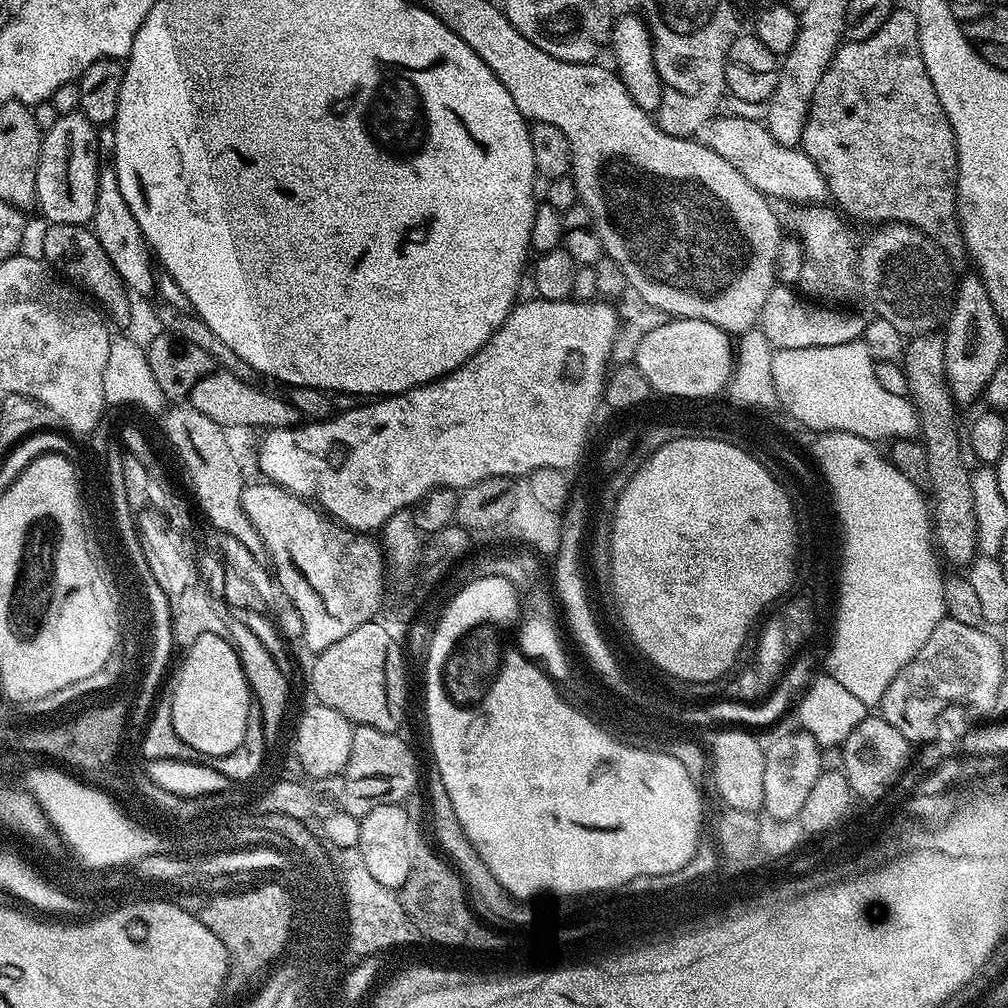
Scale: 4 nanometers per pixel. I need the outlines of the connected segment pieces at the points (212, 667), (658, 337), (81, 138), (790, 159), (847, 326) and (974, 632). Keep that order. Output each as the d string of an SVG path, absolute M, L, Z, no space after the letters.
M202 633L187 648L183 667L174 678L178 682L176 711L170 719L178 738L198 754L202 750L232 748L242 731L242 716L252 693L232 642L218 634Z
M668 318L658 330L650 330L650 334L638 342L634 362L664 392L701 393L712 398L715 392L723 393L732 379L734 340L729 333L710 322Z
M79 113L56 118L40 141L38 174L36 175L37 207L50 224L87 225L93 216L97 198L97 174L100 162L95 153L96 128Z
M722 116L713 119L710 125L711 132L713 131L710 146L719 156L726 158L726 162L730 162L730 166L734 166L734 170L738 170L738 174L742 174L742 178L750 182L750 186L773 201L794 200L794 204L798 206L824 204L829 199L826 178L803 150L779 144L759 119L756 121L747 120L744 116Z
M777 284L767 295L759 323L773 349L810 349L838 346L859 341L866 326L863 318L843 309L827 306L805 295L791 285Z
M945 618L938 622L938 626L934 626L934 634L926 638L926 646L922 646L922 650L914 654L909 664L898 670L894 682L886 686L886 694L879 702L878 712L886 722L890 722L890 726L894 726L894 730L898 730L898 734L902 734L902 738L906 738L913 745L923 745L926 738L937 731L936 719L943 714L944 708L950 707L951 704L969 704L972 708L987 710L993 707L999 690L1006 681L1004 675L1006 652L1001 648L995 635L992 637L990 633L984 631L983 627L966 626L963 622Z

